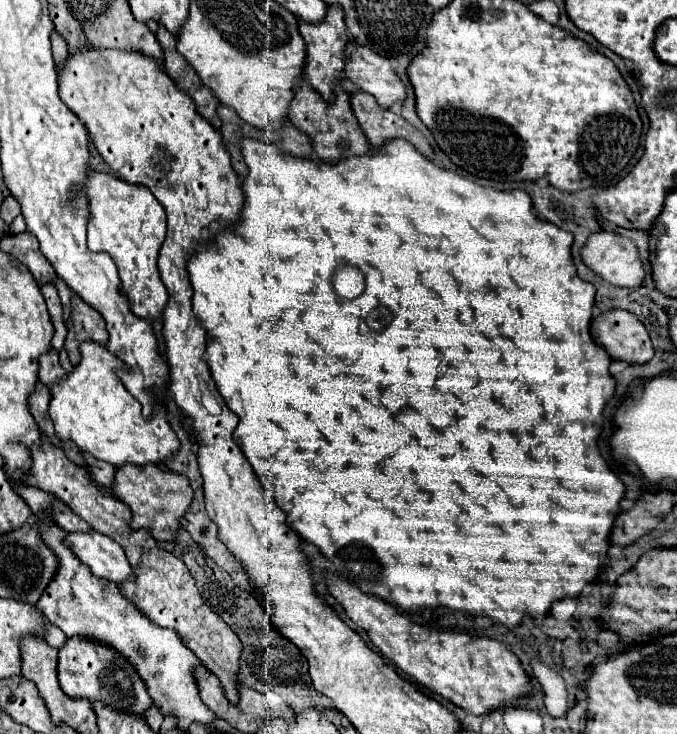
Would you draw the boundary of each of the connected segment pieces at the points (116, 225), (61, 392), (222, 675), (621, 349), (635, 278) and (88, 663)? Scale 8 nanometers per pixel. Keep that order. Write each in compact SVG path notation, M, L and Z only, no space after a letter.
M92 172L88 182L90 250L108 252L118 266L122 288L128 296L130 310L140 318L158 318L168 304L168 290L158 272L158 254L166 236L166 212L156 196L140 186L120 180L112 174Z
M90 340L80 346L80 352L80 364L64 382L54 384L50 390L52 400L48 412L56 434L62 440L74 440L80 450L116 468L124 464L164 464L168 458L172 458L176 448L180 448L180 440L170 428L168 410L162 404L156 404L152 414L144 418L140 402L126 390L116 374L124 368L124 362L108 352L106 346Z
M42 438L42 446L40 448L32 448L32 468L26 476L20 476L22 482L36 486L44 492L50 492L54 496L58 496L60 500L64 500L80 518L84 518L88 524L92 524L94 530L98 530L100 534L110 536L112 540L116 540L124 552L128 562L132 564L134 574L130 576L130 580L122 582L122 594L140 610L146 612L146 616L162 626L162 628L170 628L176 630L182 640L186 642L186 646L204 662L204 666L218 676L218 680L224 686L224 694L232 704L238 704L240 696L238 696L238 672L240 672L240 654L242 654L242 644L238 640L238 636L232 632L232 628L218 616L214 614L202 600L196 580L192 576L192 572L184 566L184 562L180 558L176 558L174 554L158 548L156 540L146 532L146 530L134 530L130 526L130 508L122 502L116 500L114 496L106 496L102 494L92 480L88 478L88 472L80 466L76 466L74 462L70 462L66 458L66 454L52 446L46 438Z
M612 310L600 314L592 320L590 332L592 338L608 350L612 360L644 364L654 356L648 330L632 312Z
M612 232L590 236L582 248L582 260L606 282L620 288L642 288L646 268L630 238Z
M68 638L58 656L58 676L62 690L74 700L86 698L90 702L102 702L114 712L134 716L144 716L152 708L152 700L144 688L144 682L140 680L136 670L124 660L124 656L112 652L112 648L88 644L88 640Z

